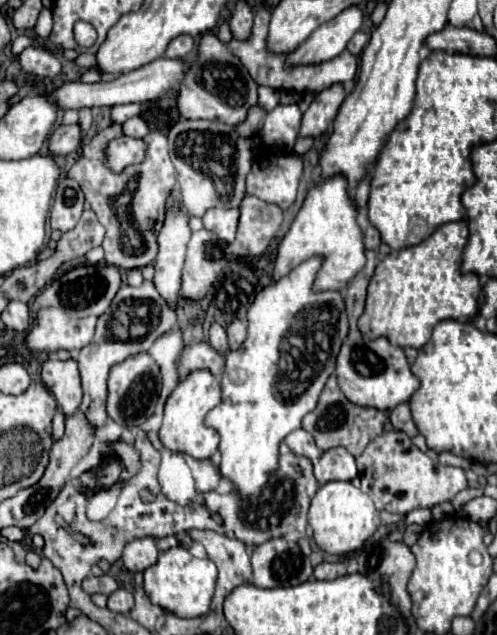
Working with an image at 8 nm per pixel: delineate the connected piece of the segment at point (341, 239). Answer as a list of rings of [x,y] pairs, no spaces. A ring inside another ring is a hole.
[[[330,177],[326,181],[316,183],[298,211],[290,231],[282,239],[278,247],[278,257],[274,263],[272,281],[280,281],[288,275],[296,265],[308,261],[310,257],[322,257],[322,267],[314,279],[314,291],[342,291],[350,285],[350,281],[364,269],[364,243],[362,229],[356,223],[358,209],[354,207],[352,193],[348,191],[348,183],[344,177]]]

